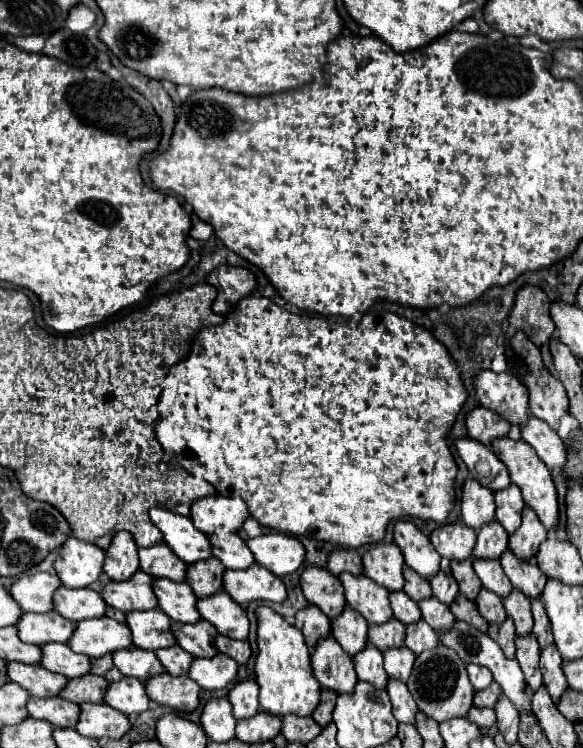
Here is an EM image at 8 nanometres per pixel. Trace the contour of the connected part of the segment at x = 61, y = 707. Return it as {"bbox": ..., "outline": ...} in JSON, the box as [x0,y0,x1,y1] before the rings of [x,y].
{"bbox":[27,697,79,729],"outline":[[[31,697],[27,711],[33,719],[49,721],[53,727],[71,727],[73,729],[79,719],[79,705],[65,701],[61,697],[47,697],[47,699]]]}

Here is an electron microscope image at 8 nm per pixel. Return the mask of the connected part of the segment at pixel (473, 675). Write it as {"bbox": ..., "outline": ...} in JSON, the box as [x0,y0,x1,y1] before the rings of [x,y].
{"bbox":[467,665,493,691],"outline":[[[467,665],[467,673],[469,673],[469,681],[471,685],[479,691],[479,689],[485,689],[491,685],[493,681],[493,675],[487,667],[481,667],[481,665]]]}

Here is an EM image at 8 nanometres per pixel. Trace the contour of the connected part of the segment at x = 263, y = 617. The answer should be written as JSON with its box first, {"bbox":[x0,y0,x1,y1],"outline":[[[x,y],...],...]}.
{"bbox":[255,605,321,715],"outline":[[[267,605],[255,609],[257,615],[257,657],[255,657],[255,681],[259,685],[259,705],[263,711],[283,715],[311,715],[319,705],[321,685],[311,673],[309,647],[303,641],[299,629],[289,625],[279,613]]]}

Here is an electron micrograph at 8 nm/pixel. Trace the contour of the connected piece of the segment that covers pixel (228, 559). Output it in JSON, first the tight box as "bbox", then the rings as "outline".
{"bbox":[209,533,255,569],"outline":[[[237,533],[209,535],[209,543],[213,547],[213,557],[217,557],[225,569],[245,569],[255,563],[253,553]]]}

